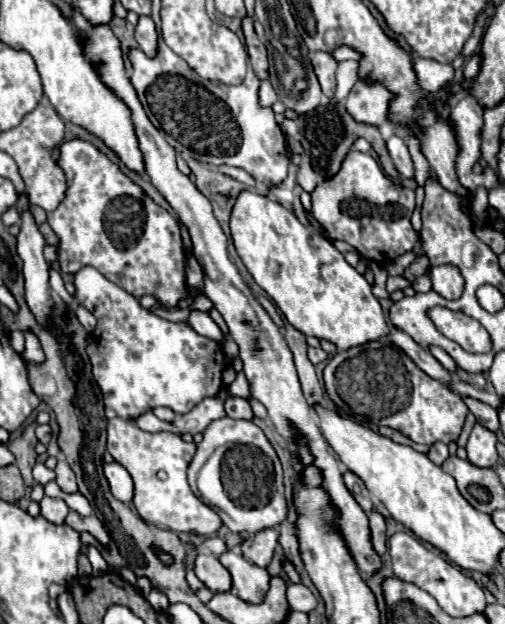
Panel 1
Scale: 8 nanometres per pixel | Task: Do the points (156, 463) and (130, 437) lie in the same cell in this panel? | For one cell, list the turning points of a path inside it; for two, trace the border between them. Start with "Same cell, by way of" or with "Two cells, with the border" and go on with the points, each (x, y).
Same cell, by way of (139, 450)

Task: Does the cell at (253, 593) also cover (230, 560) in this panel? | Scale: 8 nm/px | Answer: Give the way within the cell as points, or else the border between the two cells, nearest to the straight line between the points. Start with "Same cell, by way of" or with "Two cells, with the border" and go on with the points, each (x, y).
Same cell, by way of (250, 582)

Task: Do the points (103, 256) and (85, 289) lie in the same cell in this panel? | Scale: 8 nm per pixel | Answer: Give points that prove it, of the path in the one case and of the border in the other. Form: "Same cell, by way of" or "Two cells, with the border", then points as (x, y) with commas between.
Two cells, with the border (73, 274), (76, 274), (85, 266), (94, 267), (106, 279), (116, 283), (116, 285), (122, 287), (130, 295), (139, 298)

